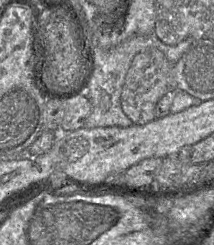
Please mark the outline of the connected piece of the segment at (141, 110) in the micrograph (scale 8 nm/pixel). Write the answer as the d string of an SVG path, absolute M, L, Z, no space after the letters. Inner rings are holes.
M156 48L138 53L132 60L126 74L121 93L121 107L135 125L144 125L155 119L155 107L160 98L177 89L173 77L173 65L164 53Z

